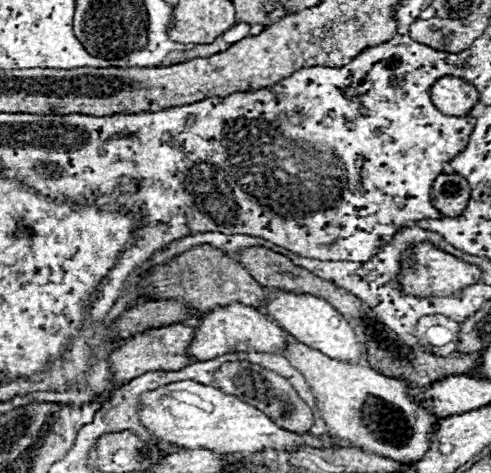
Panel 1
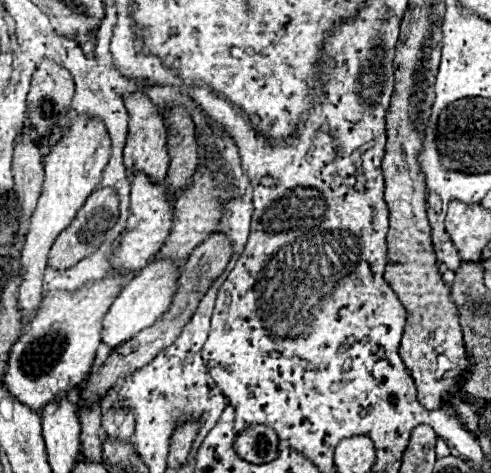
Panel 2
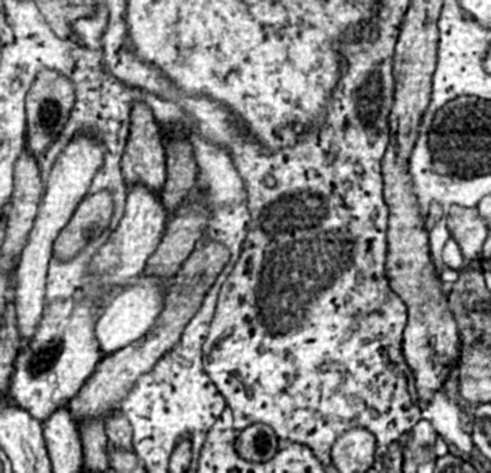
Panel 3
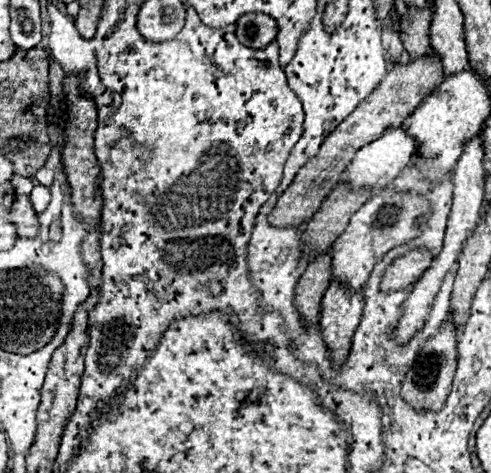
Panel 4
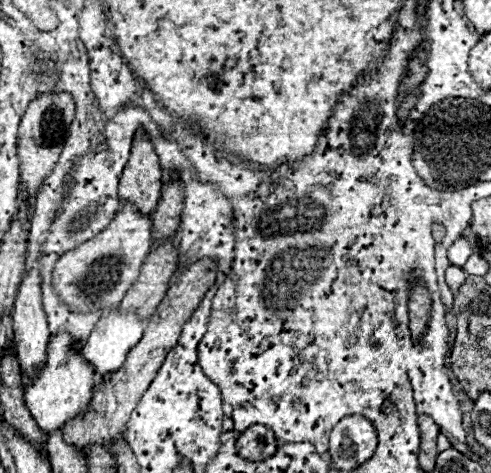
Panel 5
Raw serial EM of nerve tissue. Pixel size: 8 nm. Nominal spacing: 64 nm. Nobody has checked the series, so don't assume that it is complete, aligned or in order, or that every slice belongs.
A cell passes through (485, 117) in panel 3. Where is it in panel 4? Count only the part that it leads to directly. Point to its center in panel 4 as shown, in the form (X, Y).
(17, 308)

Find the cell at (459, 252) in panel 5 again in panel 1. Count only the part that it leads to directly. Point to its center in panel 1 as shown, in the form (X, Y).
(235, 32)

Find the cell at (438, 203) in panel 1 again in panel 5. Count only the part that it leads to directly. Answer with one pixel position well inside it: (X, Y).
(258, 442)

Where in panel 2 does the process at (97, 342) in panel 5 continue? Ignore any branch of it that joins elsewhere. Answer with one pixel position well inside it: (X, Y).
(140, 304)

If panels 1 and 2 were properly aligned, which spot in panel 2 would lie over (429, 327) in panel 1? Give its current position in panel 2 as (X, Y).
(129, 405)

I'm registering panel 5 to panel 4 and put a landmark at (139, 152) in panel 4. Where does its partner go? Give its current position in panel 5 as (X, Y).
(360, 309)

